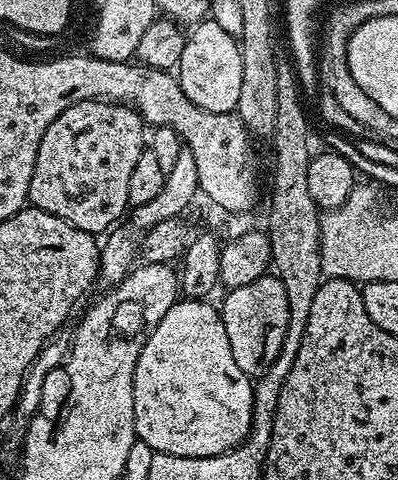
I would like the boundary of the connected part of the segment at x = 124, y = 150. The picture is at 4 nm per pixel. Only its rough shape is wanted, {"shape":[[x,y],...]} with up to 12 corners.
{"shape":[[70,105],[38,145],[28,203],[99,236],[125,218],[146,124]]}

